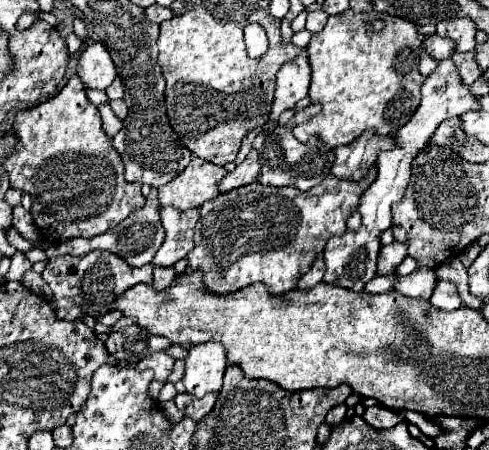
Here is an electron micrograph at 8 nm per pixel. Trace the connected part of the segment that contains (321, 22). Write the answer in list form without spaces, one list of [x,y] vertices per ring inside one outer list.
[[[321,9],[309,11],[309,13],[307,13],[307,31],[309,31],[309,33],[319,33],[319,31],[325,27],[327,17],[329,17],[329,15],[327,15],[325,11],[321,11]]]

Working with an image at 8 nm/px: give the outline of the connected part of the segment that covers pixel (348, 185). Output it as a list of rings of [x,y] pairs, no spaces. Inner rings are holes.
[[[369,169],[367,177],[361,181],[329,175],[309,191],[295,187],[263,187],[255,181],[221,193],[215,201],[207,201],[199,207],[201,217],[195,225],[195,247],[187,255],[189,269],[203,271],[205,289],[217,295],[235,293],[257,281],[265,283],[273,295],[283,295],[297,287],[297,281],[311,269],[321,249],[325,249],[327,239],[347,229],[347,219],[357,209],[359,197],[375,177],[377,171]]]

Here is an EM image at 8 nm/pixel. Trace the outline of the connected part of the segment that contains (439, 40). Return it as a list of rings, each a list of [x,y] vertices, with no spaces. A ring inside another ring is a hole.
[[[429,35],[425,39],[425,51],[437,59],[437,61],[443,61],[443,59],[449,59],[453,53],[455,53],[455,41],[451,39],[445,39],[445,37],[437,37],[437,35]]]

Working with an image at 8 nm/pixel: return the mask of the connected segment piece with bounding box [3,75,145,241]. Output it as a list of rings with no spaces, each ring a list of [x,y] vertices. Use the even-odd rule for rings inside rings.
[[[73,75],[67,85],[49,101],[19,111],[13,123],[13,133],[17,137],[15,153],[3,161],[9,173],[11,187],[21,189],[31,195],[31,215],[35,227],[55,241],[67,241],[73,237],[95,237],[129,217],[131,211],[145,205],[139,183],[129,183],[123,177],[123,161],[113,149],[111,139],[103,133],[99,109],[87,99],[85,85],[79,75]]]

